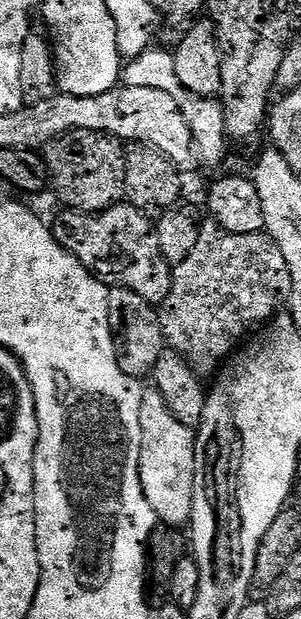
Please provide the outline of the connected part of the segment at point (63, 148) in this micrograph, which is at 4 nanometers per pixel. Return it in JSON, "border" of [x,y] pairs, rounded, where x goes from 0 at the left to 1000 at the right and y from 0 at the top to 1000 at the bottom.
{"border":[[[259,210],[189,220],[140,241],[169,302],[186,302],[213,333],[276,344],[349,342],[415,321],[425,300],[412,249],[415,234],[382,220],[312,210]]]}

